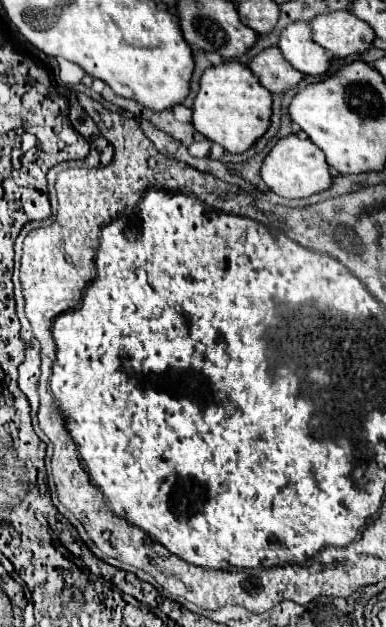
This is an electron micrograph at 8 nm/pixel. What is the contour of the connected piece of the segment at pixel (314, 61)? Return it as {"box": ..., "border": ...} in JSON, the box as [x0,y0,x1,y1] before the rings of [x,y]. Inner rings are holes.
{"box":[278,22,330,76],"border":[[[304,22],[288,24],[280,36],[278,48],[284,58],[300,72],[308,76],[320,76],[330,68],[330,54],[312,40],[312,28]]]}

